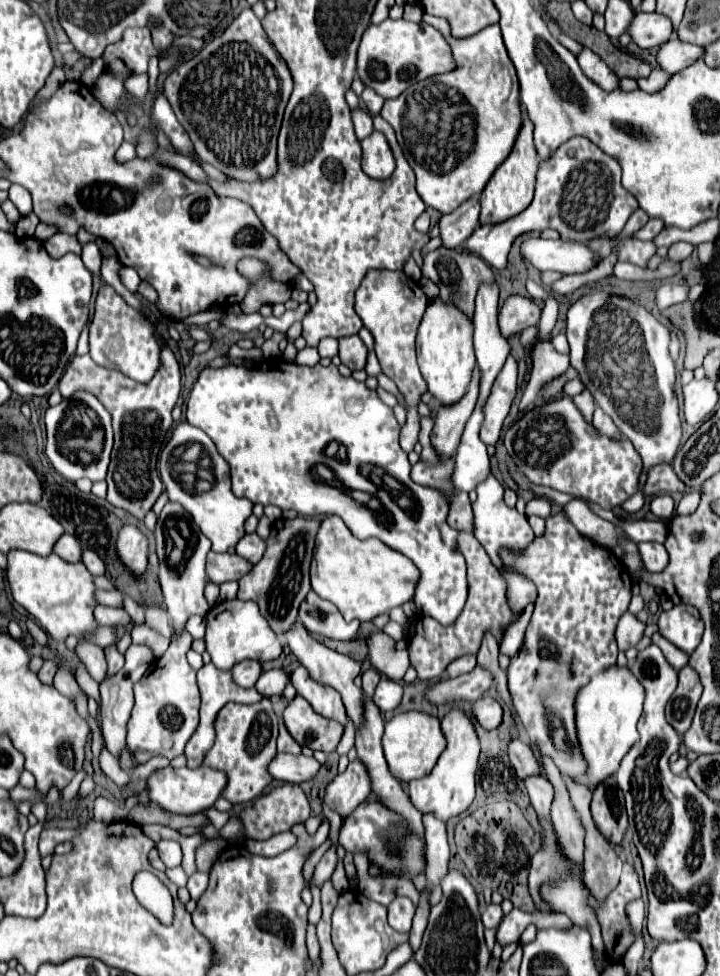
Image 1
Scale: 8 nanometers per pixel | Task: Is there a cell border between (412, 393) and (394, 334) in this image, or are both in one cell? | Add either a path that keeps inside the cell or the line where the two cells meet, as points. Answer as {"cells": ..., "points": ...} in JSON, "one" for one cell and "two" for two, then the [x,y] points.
{"cells":"one","points":[[402,378]]}

